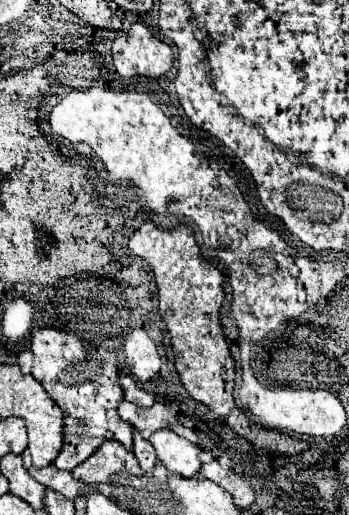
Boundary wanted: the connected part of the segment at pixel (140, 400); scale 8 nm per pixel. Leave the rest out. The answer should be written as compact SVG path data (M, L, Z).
M120 375L120 381L122 381L122 387L124 387L124 399L138 405L138 407L150 407L156 399L152 393L144 391L130 375Z

